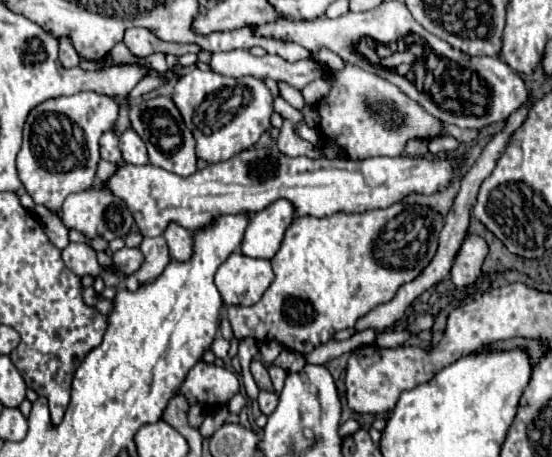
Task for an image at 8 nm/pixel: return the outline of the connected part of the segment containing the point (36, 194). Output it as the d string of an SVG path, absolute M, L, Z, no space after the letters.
M77 92L71 96L59 96L47 100L29 112L29 118L23 128L23 144L17 154L17 172L19 180L25 186L27 194L49 210L61 210L63 200L73 192L89 190L95 182L95 170L99 162L99 138L105 130L113 128L117 120L117 102L105 94L97 92Z

